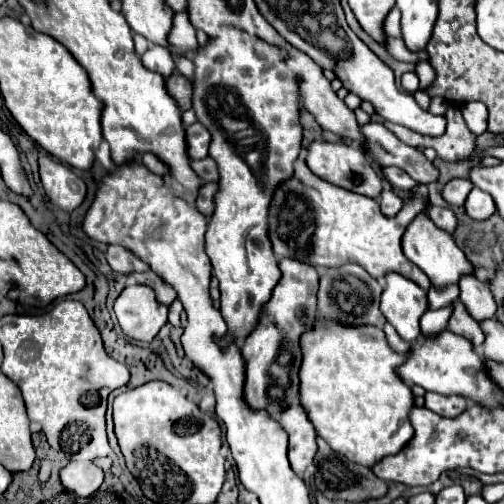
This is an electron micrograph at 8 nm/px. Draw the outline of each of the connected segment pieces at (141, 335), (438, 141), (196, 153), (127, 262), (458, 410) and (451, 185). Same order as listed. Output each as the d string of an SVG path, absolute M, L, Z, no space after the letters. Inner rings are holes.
M127 285L115 301L115 315L123 333L135 341L149 343L167 323L167 307L155 299L147 285Z
M447 105L445 117L447 117L447 131L441 137L419 135L415 131L409 131L409 129L389 123L389 121L385 121L385 125L389 131L393 131L407 145L421 147L421 149L433 147L437 151L437 155L445 161L459 161L459 159L469 157L475 147L475 135L467 129L459 105ZM403 133L405 133L405 137L403 137Z
M193 123L187 129L187 143L189 143L189 157L191 159L205 159L209 155L209 131L201 123Z
M111 245L107 249L107 261L113 267L113 271L117 273L133 273L133 271L147 271L149 265L145 261L141 261L139 257L135 257L133 253L129 253L129 249L121 247L121 245Z
M425 393L425 405L443 417L457 417L469 407L469 399L465 397L441 397L439 393Z
M451 179L443 189L443 197L451 205L463 205L471 189L473 189L473 183L469 179Z

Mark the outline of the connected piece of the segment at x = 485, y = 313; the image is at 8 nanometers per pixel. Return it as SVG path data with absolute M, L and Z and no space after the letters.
M475 275L461 277L459 289L461 289L459 299L465 303L469 315L475 321L483 321L483 319L495 317L495 311L497 311L495 299L493 299L489 287L485 283L481 283Z

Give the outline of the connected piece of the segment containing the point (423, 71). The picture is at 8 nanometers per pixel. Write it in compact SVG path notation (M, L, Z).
M429 63L417 65L417 71L419 71L419 91L429 89L429 85L435 81L435 73L433 73L431 65Z

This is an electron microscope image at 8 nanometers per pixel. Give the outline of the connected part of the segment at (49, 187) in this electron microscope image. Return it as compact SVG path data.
M51 155L39 157L39 175L45 195L55 207L63 211L73 211L83 203L87 193L83 179L79 179L69 167L65 167L55 157Z

